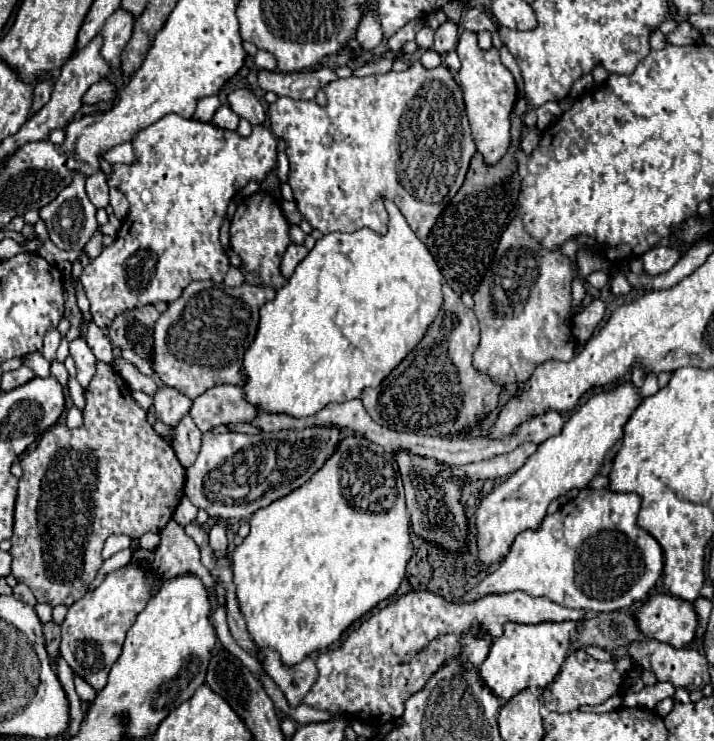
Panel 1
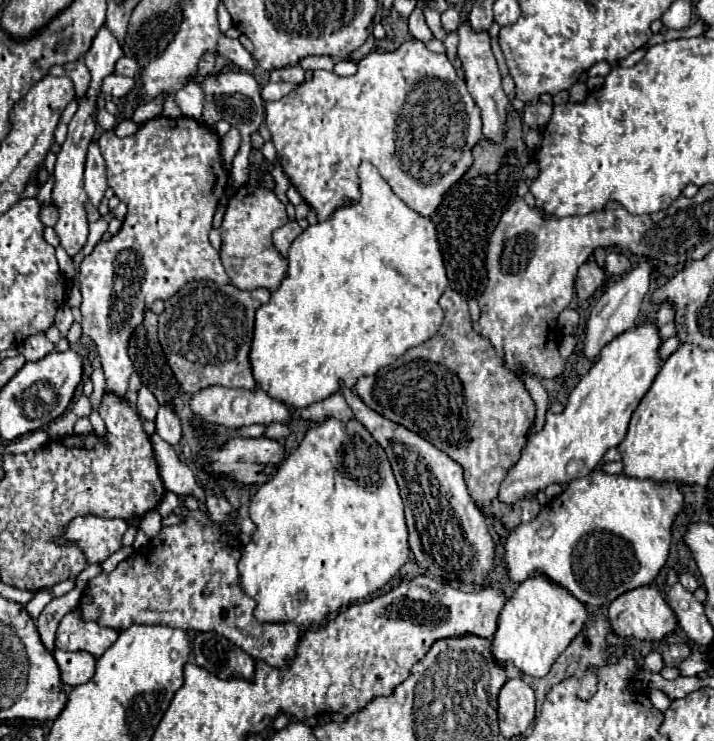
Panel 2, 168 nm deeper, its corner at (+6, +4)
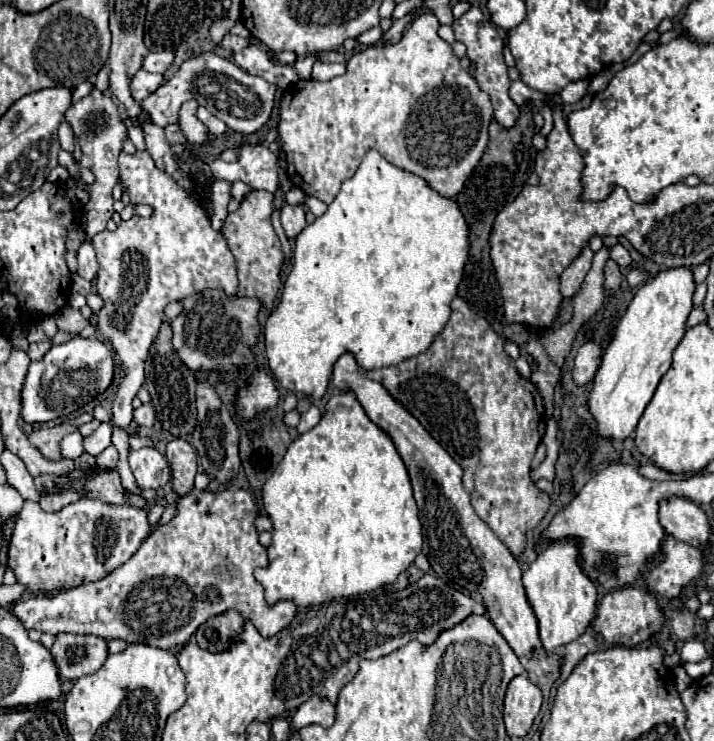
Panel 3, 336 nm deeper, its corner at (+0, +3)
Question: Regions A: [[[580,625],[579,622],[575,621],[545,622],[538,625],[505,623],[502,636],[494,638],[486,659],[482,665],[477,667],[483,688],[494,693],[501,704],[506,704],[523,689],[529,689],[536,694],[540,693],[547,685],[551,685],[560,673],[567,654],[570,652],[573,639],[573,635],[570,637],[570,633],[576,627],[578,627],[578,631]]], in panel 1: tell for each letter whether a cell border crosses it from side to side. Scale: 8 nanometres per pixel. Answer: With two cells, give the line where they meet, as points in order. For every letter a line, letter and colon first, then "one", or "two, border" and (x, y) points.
A: one

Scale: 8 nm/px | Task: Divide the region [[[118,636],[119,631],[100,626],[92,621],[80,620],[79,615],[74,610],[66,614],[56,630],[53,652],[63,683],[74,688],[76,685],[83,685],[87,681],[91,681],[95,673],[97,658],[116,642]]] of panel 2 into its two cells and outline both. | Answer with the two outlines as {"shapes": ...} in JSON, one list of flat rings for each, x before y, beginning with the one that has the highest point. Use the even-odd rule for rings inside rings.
{"shapes":[[[74,610,66,614,55,634,55,648,63,651,88,651,99,658,118,639,119,631,80,620]],[[55,648,53,657,59,667,61,680,70,687,83,685,94,676,97,657,88,651,63,651]]]}

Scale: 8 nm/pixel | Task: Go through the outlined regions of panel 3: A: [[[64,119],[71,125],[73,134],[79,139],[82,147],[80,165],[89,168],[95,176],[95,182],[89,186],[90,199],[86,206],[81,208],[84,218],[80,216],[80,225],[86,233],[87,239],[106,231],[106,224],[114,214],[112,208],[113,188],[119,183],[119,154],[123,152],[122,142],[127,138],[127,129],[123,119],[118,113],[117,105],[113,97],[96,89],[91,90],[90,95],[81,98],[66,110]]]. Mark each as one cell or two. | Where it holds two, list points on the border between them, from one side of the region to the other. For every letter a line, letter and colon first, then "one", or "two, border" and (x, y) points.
A: one

